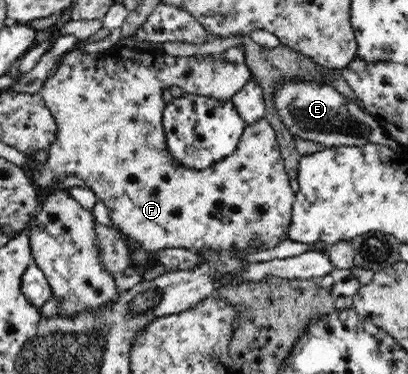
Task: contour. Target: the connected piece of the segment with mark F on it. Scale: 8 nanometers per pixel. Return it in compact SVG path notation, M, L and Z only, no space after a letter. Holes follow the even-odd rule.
M115 45L114 47L110 48L110 50L104 50L103 52L99 54L94 53L84 53L82 50L82 46L80 48L75 49L72 52L68 52L68 54L64 54L62 56L62 60L60 60L60 63L58 64L58 69L56 70L55 74L52 74L52 76L48 77L46 79L46 82L43 84L43 87L41 88L41 95L42 99L45 101L46 107L50 110L50 113L52 114L52 117L54 117L54 120L57 124L57 131L56 131L56 138L52 141L52 144L49 146L48 151L48 158L46 158L46 161L44 163L36 163L30 167L26 168L27 174L31 177L33 180L33 184L39 188L44 187L48 188L48 186L54 186L58 185L60 180L62 178L66 178L66 176L78 176L78 178L82 178L84 180L85 184L88 185L88 188L91 188L96 195L98 195L98 198L100 201L102 201L105 206L107 207L109 211L109 216L111 218L111 222L113 222L114 229L118 231L118 235L120 235L120 239L122 239L123 242L127 244L127 248L129 248L130 252L130 259L132 259L132 263L134 264L134 267L142 266L149 264L152 262L151 254L154 252L158 252L158 250L168 250L168 248L186 248L187 250L192 250L195 253L201 254L208 252L208 250L214 250L215 252L245 252L245 250L250 250L250 248L253 248L253 250L258 250L258 248L261 248L261 250L269 250L280 244L283 240L288 240L288 229L290 226L291 221L291 212L293 207L293 202L295 201L295 192L290 187L290 177L287 173L287 170L284 166L284 161L281 155L281 148L279 147L279 142L277 141L277 132L273 128L273 126L266 120L266 117L260 118L260 120L256 120L256 122L252 122L252 124L248 124L246 128L244 129L244 132L241 136L239 145L237 146L237 149L232 152L232 154L229 154L224 160L220 160L220 162L216 162L216 164L209 166L208 168L204 170L194 170L190 168L184 168L179 162L176 162L171 156L170 153L167 151L166 148L166 137L165 137L165 130L163 129L163 117L164 117L164 108L166 108L166 104L164 103L163 97L162 97L162 90L166 87L171 86L179 86L181 90L184 93L190 93L190 94L196 94L200 96L205 96L206 98L214 98L219 99L220 101L228 101L231 100L237 92L240 92L242 90L242 87L250 80L252 74L251 70L247 67L245 64L232 64L231 62L226 62L223 60L223 58L217 58L216 54L208 54L208 58L202 58L202 60L199 60L197 56L191 56L191 57L172 57L170 55L167 55L166 52L163 50L139 50L134 48L125 48L122 46ZM126 237L132 238L132 240L135 240L135 242L140 245L138 249L132 249L129 246L129 241L126 240Z

